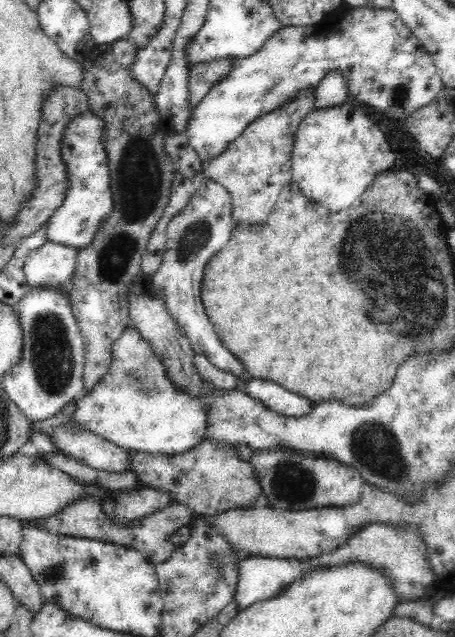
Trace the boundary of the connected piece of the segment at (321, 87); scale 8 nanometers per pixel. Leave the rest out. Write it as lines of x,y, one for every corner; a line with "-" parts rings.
336,69
325,72
322,80
317,84
314,94
315,108
330,108
342,104
348,96
348,81
346,77

